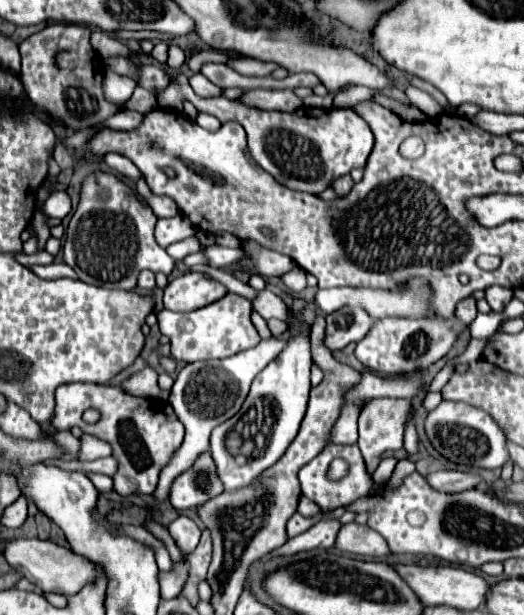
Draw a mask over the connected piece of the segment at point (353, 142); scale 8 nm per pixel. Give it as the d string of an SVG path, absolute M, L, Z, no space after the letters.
M184 74L178 76L176 84L170 84L158 94L158 106L182 110L182 102L190 100L198 112L216 116L220 122L236 120L248 134L248 150L260 168L274 176L276 182L290 190L320 194L336 178L348 174L352 168L364 168L374 148L374 134L368 122L354 108L306 108L300 112L266 112L250 108L238 100L224 96L202 98L194 94Z

